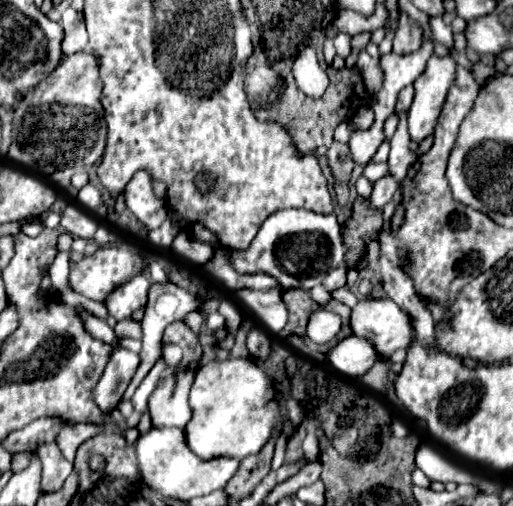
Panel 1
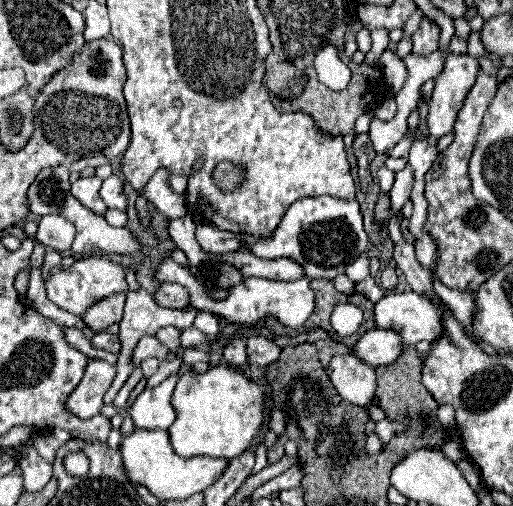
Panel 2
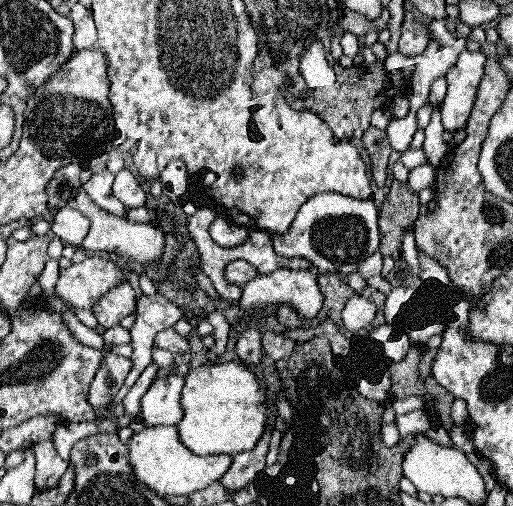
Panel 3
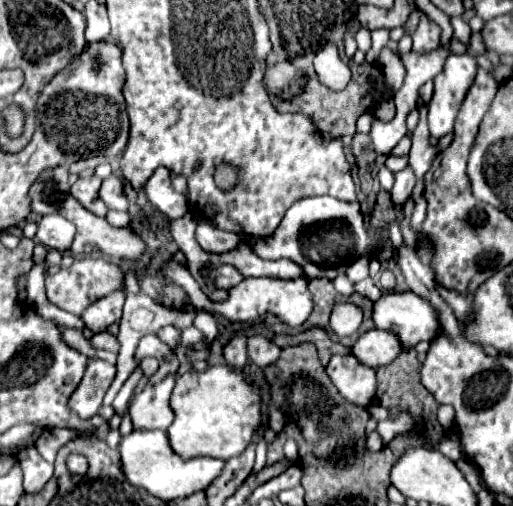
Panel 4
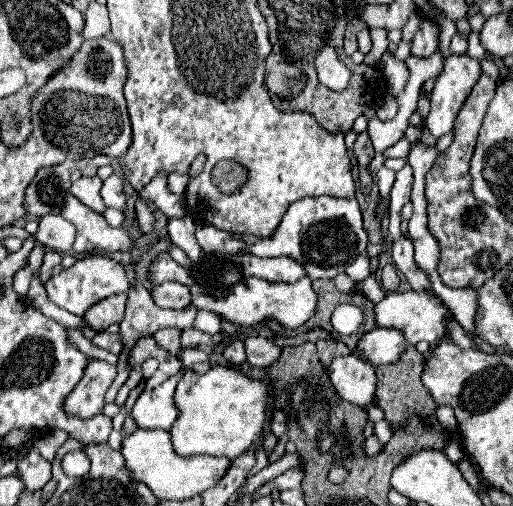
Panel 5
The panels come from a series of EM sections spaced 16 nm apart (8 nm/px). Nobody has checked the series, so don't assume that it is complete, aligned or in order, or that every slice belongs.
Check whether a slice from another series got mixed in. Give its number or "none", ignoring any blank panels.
none

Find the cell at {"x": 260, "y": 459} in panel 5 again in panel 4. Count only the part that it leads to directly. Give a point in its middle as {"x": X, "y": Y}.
{"x": 261, "y": 452}

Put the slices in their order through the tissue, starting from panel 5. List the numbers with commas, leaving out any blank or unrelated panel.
5, 2, 4, 1, 3

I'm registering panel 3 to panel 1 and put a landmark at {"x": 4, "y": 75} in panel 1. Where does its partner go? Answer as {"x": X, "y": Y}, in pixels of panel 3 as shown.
{"x": 15, "y": 66}

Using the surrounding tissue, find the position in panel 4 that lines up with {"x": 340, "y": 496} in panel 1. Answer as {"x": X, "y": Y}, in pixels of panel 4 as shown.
{"x": 320, "y": 501}

